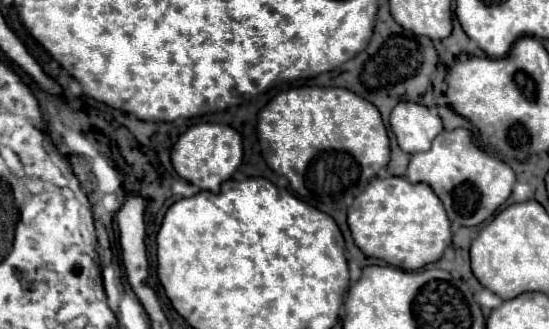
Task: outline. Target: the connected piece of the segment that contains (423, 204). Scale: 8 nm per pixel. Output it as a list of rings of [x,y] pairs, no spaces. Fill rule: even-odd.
[[[404,177],[372,179],[354,203],[356,205],[350,209],[350,231],[356,245],[366,255],[384,259],[398,269],[422,269],[424,265],[438,261],[452,243],[448,215],[430,185],[414,185]]]

